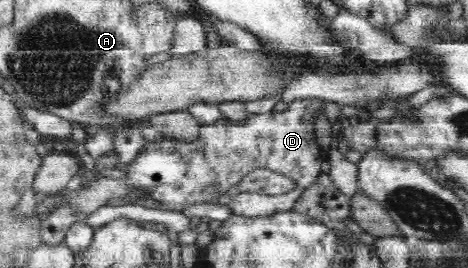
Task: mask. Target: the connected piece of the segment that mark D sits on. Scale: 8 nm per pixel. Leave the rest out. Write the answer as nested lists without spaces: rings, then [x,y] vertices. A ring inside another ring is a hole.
[[[316,97],[297,98],[289,102],[283,112],[268,112],[266,114],[248,114],[243,122],[220,118],[210,125],[202,124],[199,136],[191,142],[171,140],[158,137],[153,142],[147,142],[134,161],[125,167],[126,177],[123,179],[130,188],[146,192],[141,199],[155,199],[162,204],[164,210],[182,212],[188,205],[194,203],[217,203],[228,206],[234,214],[246,217],[264,217],[278,212],[290,211],[301,194],[320,177],[322,161],[320,147],[316,145],[314,121],[322,113],[322,101]],[[268,168],[293,179],[296,188],[282,195],[260,195],[260,193],[240,193],[226,196],[225,193],[240,183],[250,171]]]

